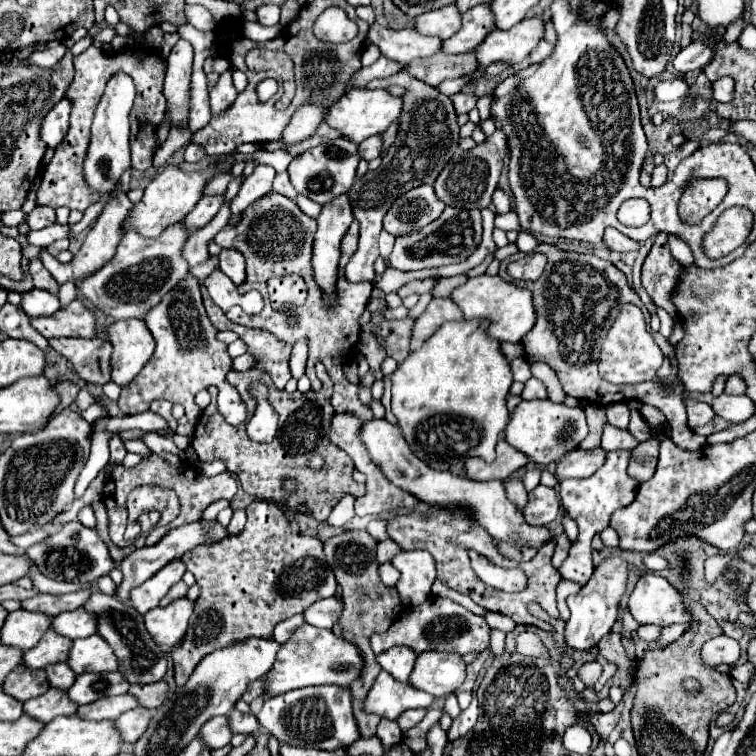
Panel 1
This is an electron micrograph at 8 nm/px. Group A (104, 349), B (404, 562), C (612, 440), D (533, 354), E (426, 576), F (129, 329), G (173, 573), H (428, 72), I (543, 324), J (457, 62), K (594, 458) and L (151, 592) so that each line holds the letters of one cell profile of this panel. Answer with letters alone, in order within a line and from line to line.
A
B E
C
D I
F
G L
H J
K

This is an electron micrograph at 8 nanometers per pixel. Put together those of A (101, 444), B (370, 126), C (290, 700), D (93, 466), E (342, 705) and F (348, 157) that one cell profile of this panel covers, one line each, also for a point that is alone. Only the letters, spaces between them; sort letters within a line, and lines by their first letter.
A D
B
C E
F

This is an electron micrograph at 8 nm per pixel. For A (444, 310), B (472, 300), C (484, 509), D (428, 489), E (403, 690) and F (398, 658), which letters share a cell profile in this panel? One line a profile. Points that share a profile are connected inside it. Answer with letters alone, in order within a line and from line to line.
A
B
C D
E
F

